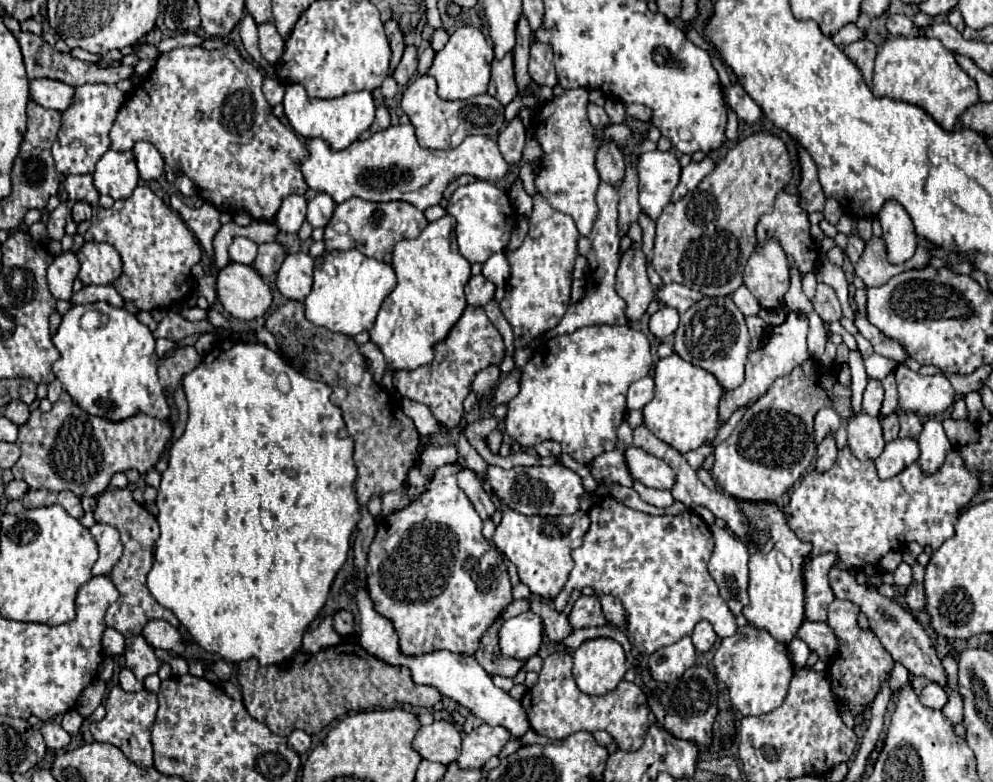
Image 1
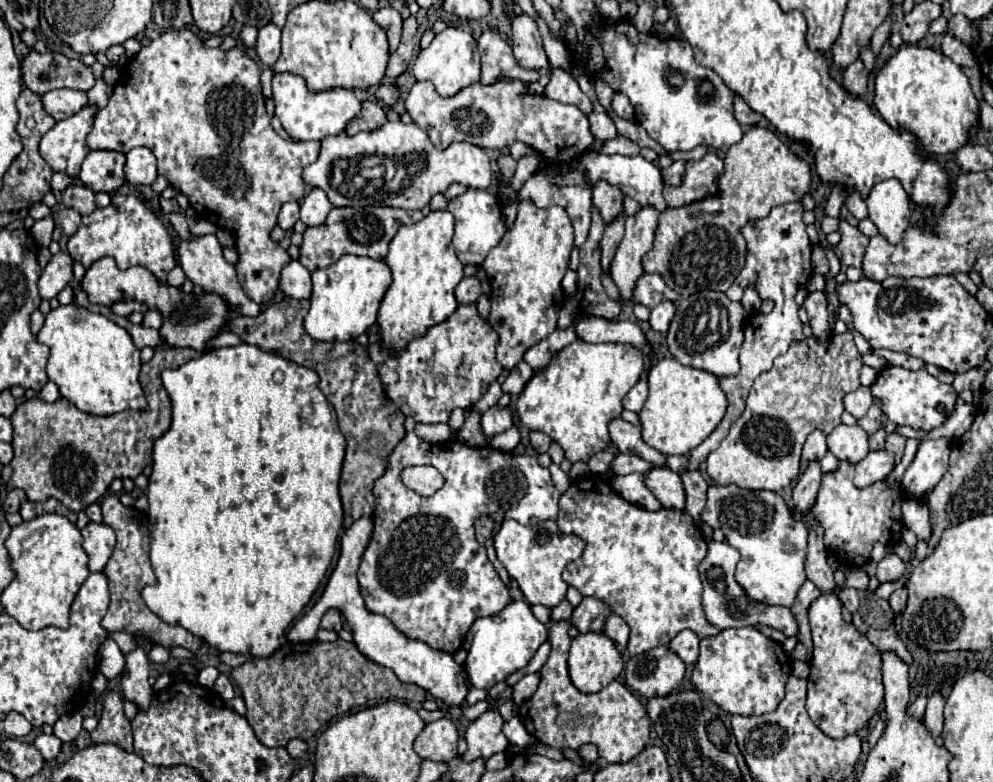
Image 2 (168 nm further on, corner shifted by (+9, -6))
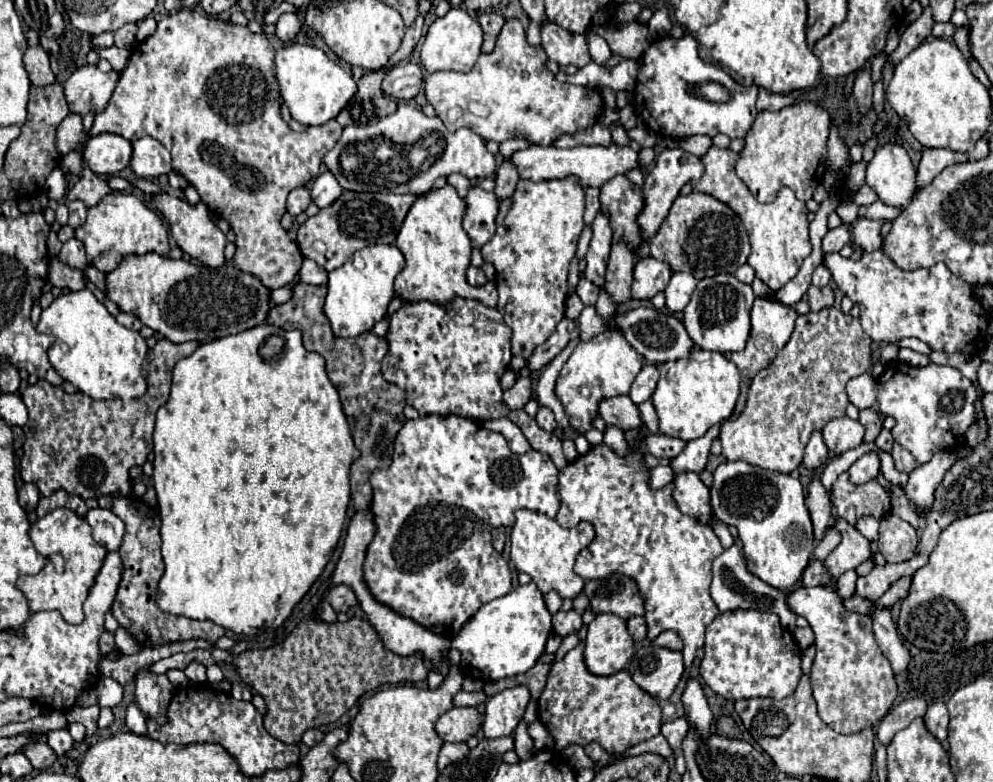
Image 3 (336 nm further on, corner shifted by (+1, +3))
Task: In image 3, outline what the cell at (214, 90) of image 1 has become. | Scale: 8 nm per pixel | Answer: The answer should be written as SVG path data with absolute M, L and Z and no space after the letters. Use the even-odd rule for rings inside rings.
M179 10L177 14L169 14L165 16L159 24L157 24L157 30L153 36L149 36L147 40L143 40L131 54L125 70L119 74L119 82L117 82L117 88L107 104L107 108L95 116L95 122L93 122L93 128L91 128L91 136L97 136L97 134L103 134L103 132L111 132L111 134L119 134L123 136L125 140L129 142L135 142L143 136L151 136L151 138L157 138L169 152L171 152L171 158L173 158L173 170L177 174L181 174L201 196L201 200L207 204L207 208L219 216L219 218L225 218L229 222L229 226L235 230L237 234L237 252L235 252L235 258L233 258L233 264L259 278L263 282L263 286L267 290L275 290L275 288L283 288L287 284L293 282L293 278L297 276L299 268L301 268L301 262L303 262L303 254L299 252L299 246L287 236L287 232L281 228L279 220L281 216L285 214L285 200L287 200L287 194L293 190L293 188L299 188L299 186L307 186L311 180L317 178L319 174L319 166L321 166L321 158L325 156L325 152L329 152L339 136L341 136L341 124L337 120L329 120L325 126L309 126L305 132L293 132L287 122L281 118L279 114L279 86L277 86L277 78L275 78L275 48L271 46L271 42L267 40L265 34L253 34L247 30L247 26L233 26L229 22L223 22L219 18L213 18L213 16L207 16L207 14L199 14L195 10Z

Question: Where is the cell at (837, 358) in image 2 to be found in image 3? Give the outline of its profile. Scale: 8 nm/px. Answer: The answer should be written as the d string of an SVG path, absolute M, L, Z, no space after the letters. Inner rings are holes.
M837 308L799 316L791 340L777 352L775 360L753 378L747 404L741 416L737 420L727 420L721 426L719 438L723 444L725 460L729 462L743 460L751 466L759 466L775 474L795 472L803 460L803 450L811 432L821 430L833 418L845 416L845 408L849 404L845 384L851 378L865 374L869 368L871 368L871 338L863 332L859 318L843 314Z

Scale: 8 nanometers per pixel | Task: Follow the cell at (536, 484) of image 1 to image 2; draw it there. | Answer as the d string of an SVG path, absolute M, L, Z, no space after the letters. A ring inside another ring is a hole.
M409 431L389 453L385 473L373 483L373 495L375 529L359 565L359 585L365 607L371 613L379 613L391 619L391 623L409 639L423 641L429 647L445 653L455 653L477 617L495 615L511 601L497 569L489 557L481 555L481 549L477 549L473 527L475 519L491 517L499 523L505 519L515 519L521 525L537 525L557 517L561 493L553 487L549 469L541 467L535 455L519 457L493 449L491 445L469 447L459 439L427 443ZM411 465L433 465L443 475L445 485L431 497L419 497L401 481L401 471Z

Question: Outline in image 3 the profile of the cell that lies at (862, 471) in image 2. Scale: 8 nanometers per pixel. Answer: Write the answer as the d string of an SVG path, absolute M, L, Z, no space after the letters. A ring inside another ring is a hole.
M871 450L867 452L865 456L861 456L851 468L849 468L849 474L851 474L851 482L853 484L865 484L869 482L871 478L875 478L879 474L879 468L881 468L881 460L879 460L879 450Z

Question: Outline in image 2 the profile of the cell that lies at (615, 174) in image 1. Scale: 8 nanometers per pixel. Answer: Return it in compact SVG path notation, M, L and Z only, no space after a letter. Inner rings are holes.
M597 181L593 185L593 205L599 209L603 221L611 223L623 213L623 193L607 181Z

